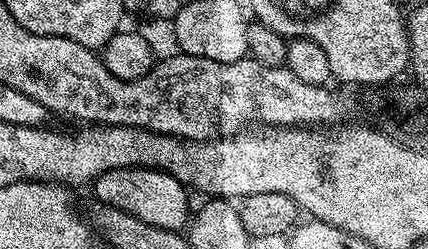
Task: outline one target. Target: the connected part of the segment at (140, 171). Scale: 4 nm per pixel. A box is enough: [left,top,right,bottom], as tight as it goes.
[91,167,191,233]

